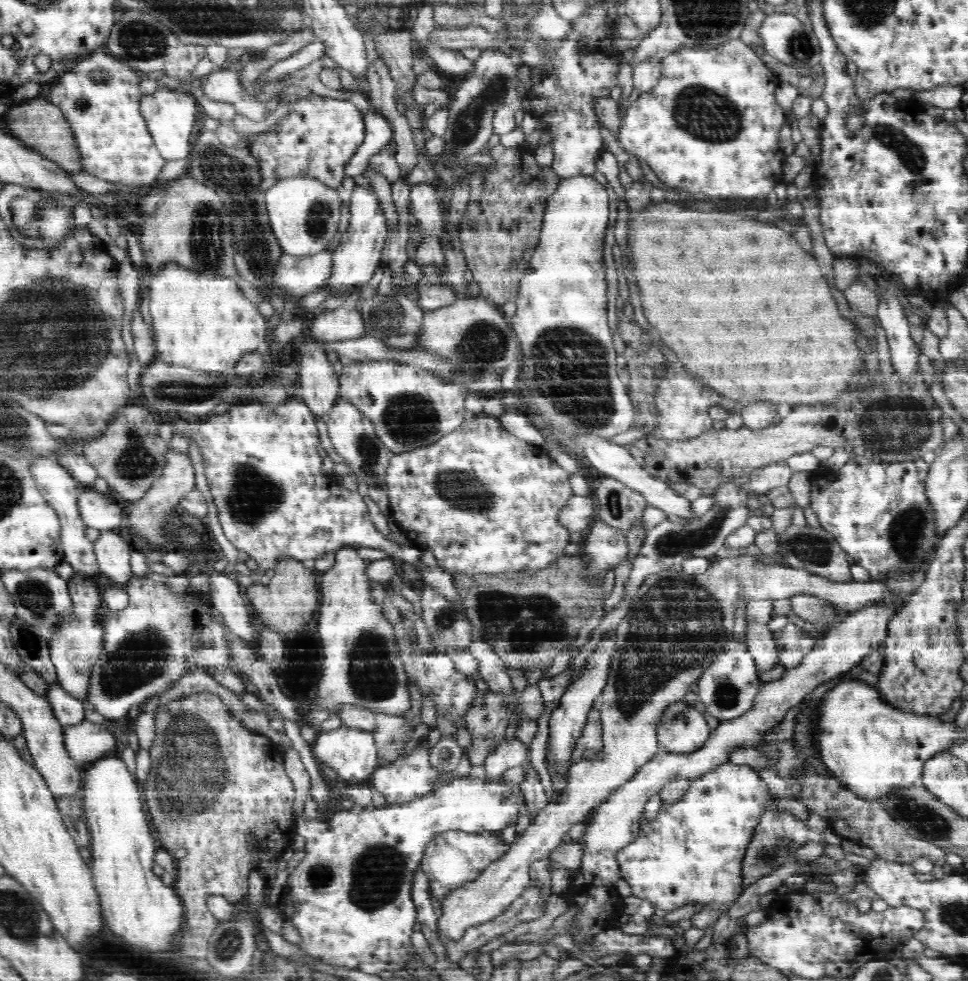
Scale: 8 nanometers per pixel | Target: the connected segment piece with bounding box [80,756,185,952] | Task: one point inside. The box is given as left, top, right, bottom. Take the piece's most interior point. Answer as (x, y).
(135, 905)

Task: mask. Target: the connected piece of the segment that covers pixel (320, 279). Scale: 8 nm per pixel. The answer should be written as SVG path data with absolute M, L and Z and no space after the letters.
M332 252L292 256L283 254L278 260L272 291L302 297L318 291L330 277Z

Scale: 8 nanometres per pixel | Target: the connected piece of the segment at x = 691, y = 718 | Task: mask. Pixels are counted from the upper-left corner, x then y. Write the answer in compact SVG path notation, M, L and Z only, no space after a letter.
M685 701L674 703L664 712L657 738L661 752L692 752L711 736L705 716Z

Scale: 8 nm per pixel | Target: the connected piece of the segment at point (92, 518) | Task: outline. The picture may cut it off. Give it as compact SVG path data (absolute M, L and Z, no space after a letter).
M86 487L78 493L78 512L85 528L107 531L122 526L125 512L118 503L110 502L106 495Z

